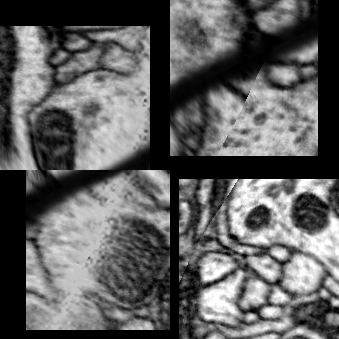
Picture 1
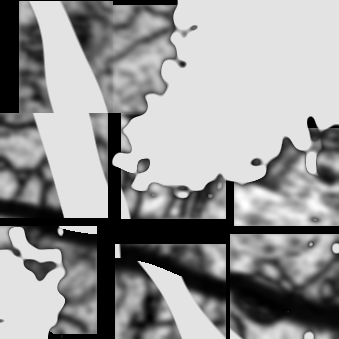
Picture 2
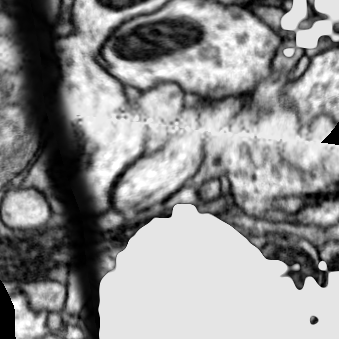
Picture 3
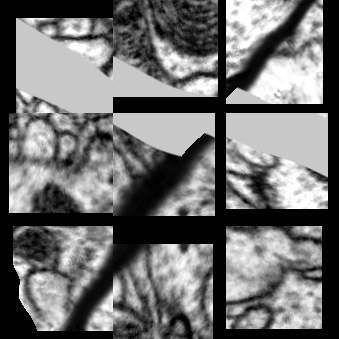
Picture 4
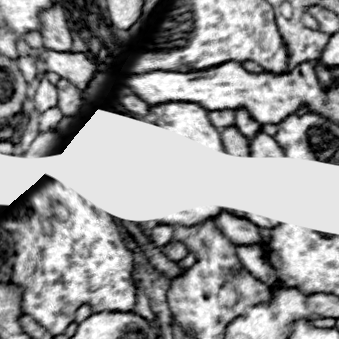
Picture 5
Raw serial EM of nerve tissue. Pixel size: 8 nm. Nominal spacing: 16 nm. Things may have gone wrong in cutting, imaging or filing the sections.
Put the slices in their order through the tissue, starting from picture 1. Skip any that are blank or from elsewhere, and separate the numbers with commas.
1, 2, 3, 5, 4

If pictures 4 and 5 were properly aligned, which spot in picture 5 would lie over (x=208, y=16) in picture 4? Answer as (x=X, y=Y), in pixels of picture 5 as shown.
(x=178, y=14)

